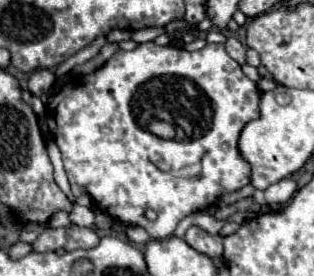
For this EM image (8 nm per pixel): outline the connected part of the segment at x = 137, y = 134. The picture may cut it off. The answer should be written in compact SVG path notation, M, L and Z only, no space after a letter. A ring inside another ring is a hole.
M142 43L138 45L136 49L132 51L118 51L114 53L108 63L104 67L100 67L98 71L90 73L90 75L84 75L82 77L82 83L68 83L60 89L60 93L52 99L52 103L48 105L48 125L50 129L54 131L56 135L56 145L60 147L62 151L62 159L64 159L64 167L66 167L66 173L68 173L68 179L72 183L78 183L82 185L94 199L96 207L102 211L102 213L108 213L112 219L116 221L122 221L124 225L138 225L138 227L144 227L148 231L148 235L152 239L168 239L178 221L182 221L186 215L190 213L196 213L196 211L202 211L202 209L208 209L210 205L214 205L218 201L218 197L222 193L232 193L232 191L238 191L242 189L244 185L250 183L250 163L246 163L246 159L240 155L238 151L238 139L240 139L240 131L246 123L254 121L260 117L260 91L256 87L256 83L252 83L240 69L240 65L224 51L224 45L216 45L216 43L208 43L204 49L200 51L186 51L186 49L178 49L178 47L172 47L172 45L156 45L156 43ZM188 83L194 83L194 89L188 85ZM158 121L164 121L164 123L170 123L170 129L176 129L174 137L172 139L166 139L166 137L160 137L152 131L152 123L158 123ZM146 209L154 209L158 213L158 219L156 221L148 221L144 219L144 211Z

